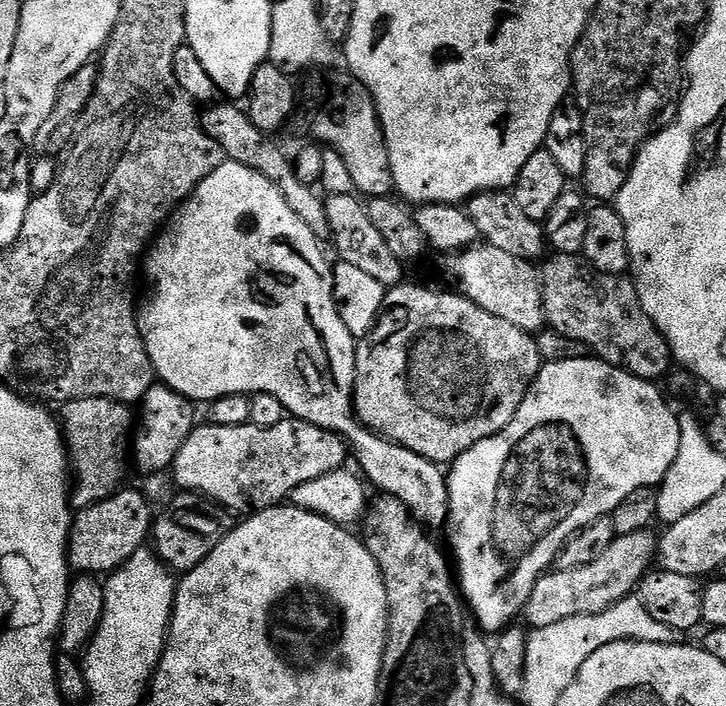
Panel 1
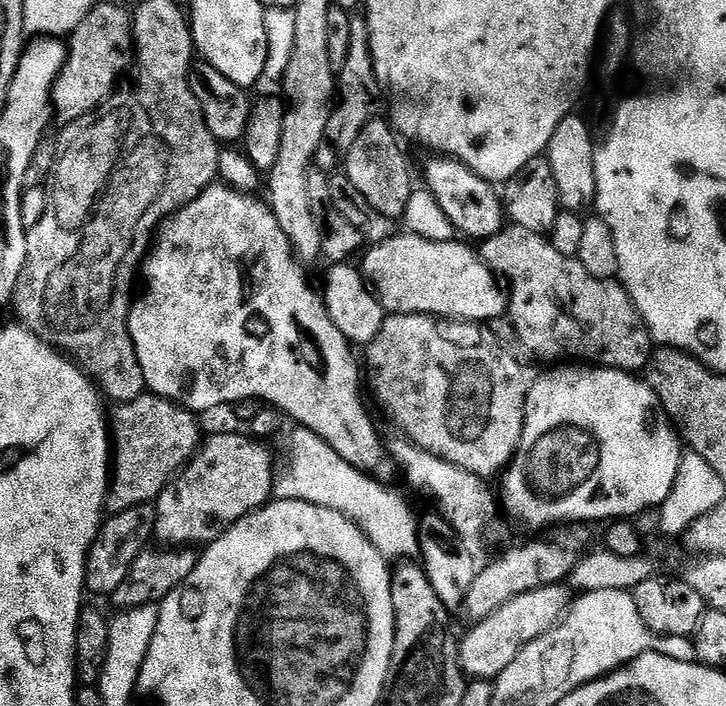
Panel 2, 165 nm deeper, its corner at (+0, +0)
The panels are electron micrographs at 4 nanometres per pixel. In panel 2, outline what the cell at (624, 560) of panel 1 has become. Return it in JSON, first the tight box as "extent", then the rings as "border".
{"extent":[460,583,570,681],"border":[[[563,583],[546,585],[510,598],[489,616],[477,619],[460,644],[460,668],[466,677],[491,681],[514,660],[525,646],[560,623],[570,603],[569,589]]]}

